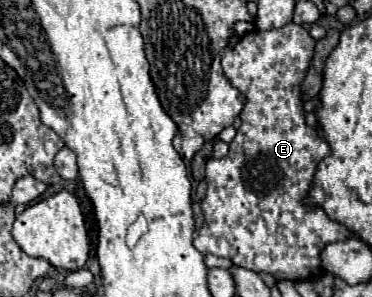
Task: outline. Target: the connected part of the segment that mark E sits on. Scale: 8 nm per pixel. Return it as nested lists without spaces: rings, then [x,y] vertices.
[[[288,23],[280,29],[250,31],[236,45],[222,49],[224,77],[246,95],[246,103],[228,155],[206,163],[208,191],[200,203],[204,225],[194,231],[194,247],[200,253],[226,257],[234,265],[270,273],[278,281],[320,277],[322,247],[352,237],[320,207],[304,203],[316,165],[330,155],[328,143],[306,125],[298,91],[314,43],[306,27]]]

